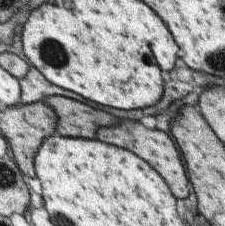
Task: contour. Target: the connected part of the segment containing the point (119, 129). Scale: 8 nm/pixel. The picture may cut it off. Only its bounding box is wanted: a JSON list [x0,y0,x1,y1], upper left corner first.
[97,120,191,198]

